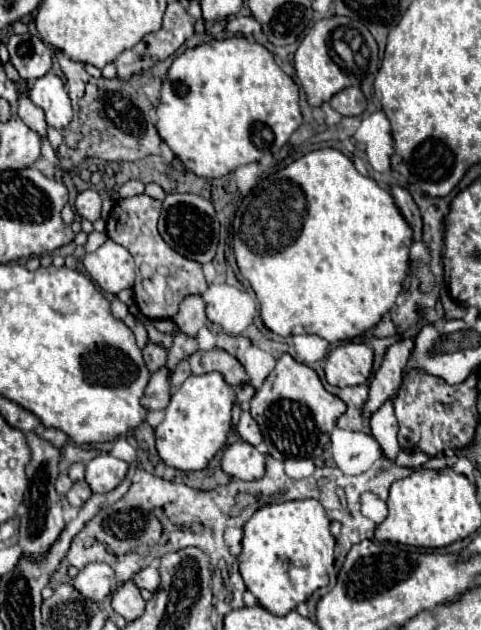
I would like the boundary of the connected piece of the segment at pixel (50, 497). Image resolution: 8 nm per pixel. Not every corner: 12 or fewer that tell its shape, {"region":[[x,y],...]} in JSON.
{"region":[[27,432],[31,462],[19,544],[37,558],[65,522],[55,492],[61,450]]}

